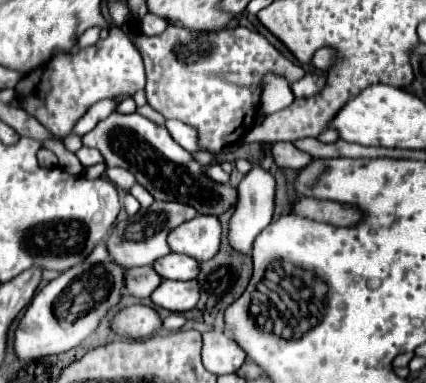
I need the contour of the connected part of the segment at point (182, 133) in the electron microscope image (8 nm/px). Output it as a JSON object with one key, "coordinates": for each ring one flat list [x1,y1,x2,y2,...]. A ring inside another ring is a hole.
{"coordinates":[[167,120,165,128,169,130,169,134,173,134,173,140,181,148,185,148,187,152,193,154,193,152,201,152,203,150,201,144,199,144,199,134,197,134,197,130,193,126,187,126,187,124,177,122,177,120]]}

